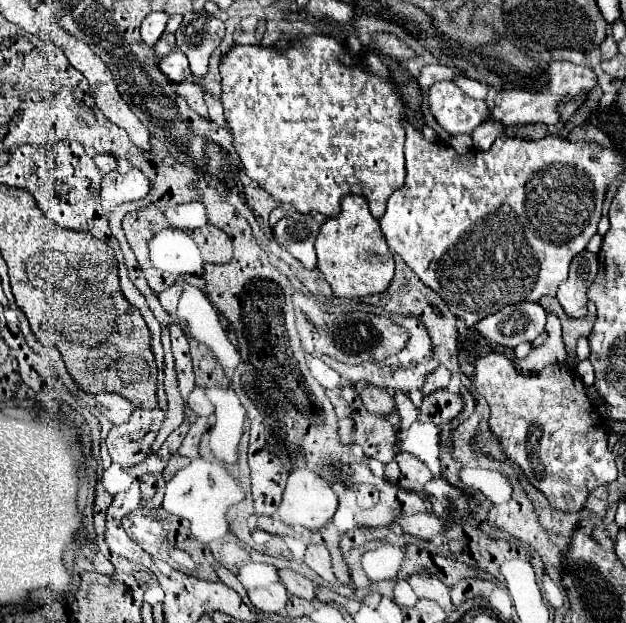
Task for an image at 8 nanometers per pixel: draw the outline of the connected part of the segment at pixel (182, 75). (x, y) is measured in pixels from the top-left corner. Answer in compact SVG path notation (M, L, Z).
M173 50L165 58L161 58L159 60L159 68L171 82L183 82L183 80L187 80L191 76L189 60L179 50Z

